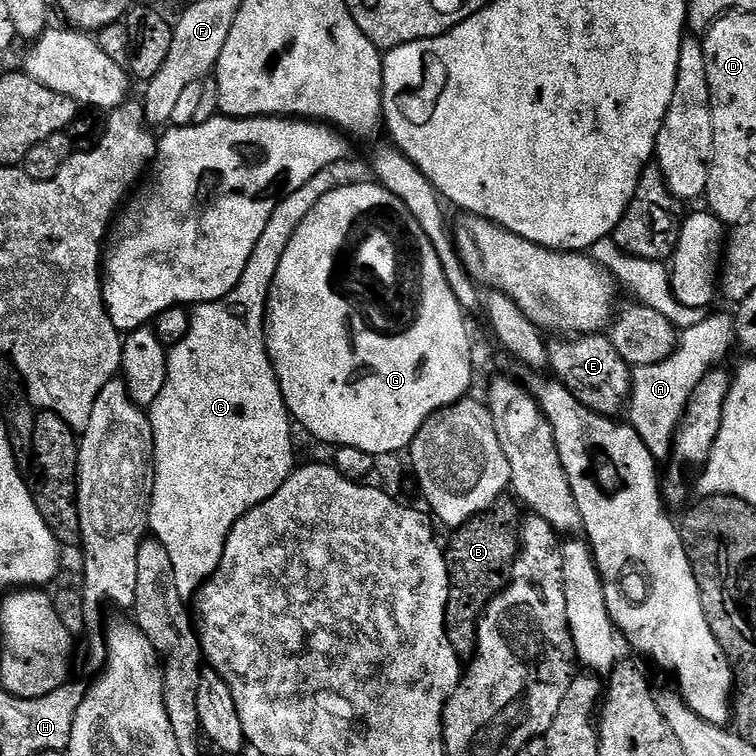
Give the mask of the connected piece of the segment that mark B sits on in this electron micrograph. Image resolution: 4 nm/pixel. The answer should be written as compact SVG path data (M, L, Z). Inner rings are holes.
M501 498L451 533L451 547L444 553L450 578L446 630L454 650L462 658L475 653L480 618L488 609L488 603L510 583L520 554L521 531L521 505L515 499Z

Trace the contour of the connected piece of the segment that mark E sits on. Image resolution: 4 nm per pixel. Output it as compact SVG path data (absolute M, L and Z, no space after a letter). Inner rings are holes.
M589 334L575 338L553 339L548 345L548 365L551 375L564 384L566 390L570 390L570 394L574 394L574 398L578 398L578 402L582 402L591 412L615 417L625 409L631 397L633 369L624 361L622 354L614 350L611 339L607 335Z

